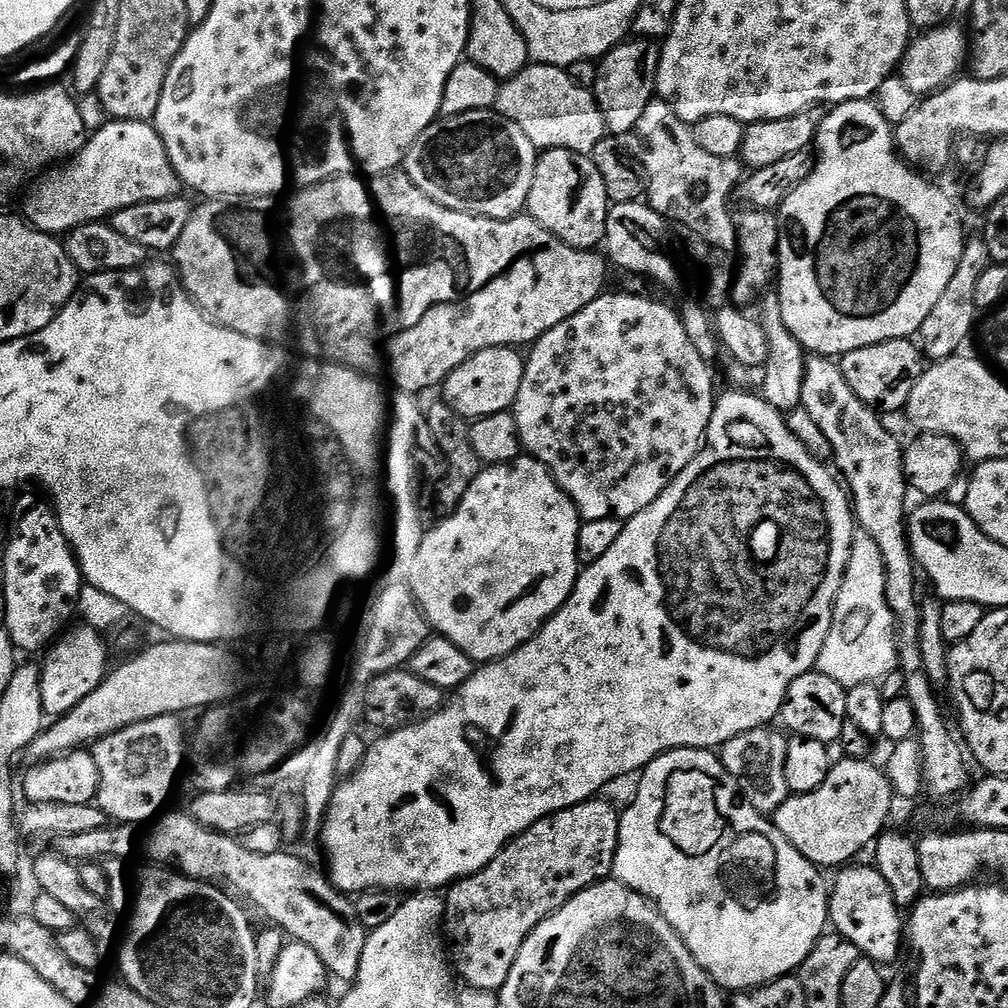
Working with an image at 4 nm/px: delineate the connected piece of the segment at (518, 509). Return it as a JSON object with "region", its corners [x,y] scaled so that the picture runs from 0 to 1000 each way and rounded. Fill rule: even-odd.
{"region":[[[520,450],[515,456],[508,456],[504,460],[490,460],[481,463],[470,474],[470,478],[462,488],[462,494],[454,502],[454,506],[449,508],[447,512],[439,513],[434,519],[437,520],[434,524],[426,523],[421,529],[421,538],[417,543],[415,558],[411,564],[411,574],[407,579],[409,586],[413,589],[414,597],[417,598],[417,605],[421,608],[421,614],[436,630],[440,631],[446,637],[450,637],[450,641],[454,641],[454,645],[458,645],[469,657],[499,655],[510,645],[517,643],[527,631],[531,631],[539,623],[542,616],[570,587],[571,572],[577,566],[577,561],[573,554],[573,532],[576,519],[577,513],[571,504],[571,499],[564,494],[563,489],[557,486],[554,478],[548,473],[548,467],[538,458],[529,456],[527,452]]]}

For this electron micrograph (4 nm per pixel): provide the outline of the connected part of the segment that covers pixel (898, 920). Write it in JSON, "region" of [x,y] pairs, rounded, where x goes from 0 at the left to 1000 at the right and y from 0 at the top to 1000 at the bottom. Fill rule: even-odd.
{"region":[[[837,859],[828,866],[829,874],[826,872],[823,877],[823,888],[821,890],[821,908],[824,920],[847,938],[851,938],[854,949],[858,952],[865,952],[867,955],[880,958],[885,956],[893,948],[893,939],[896,941],[899,937],[899,913],[895,903],[887,895],[887,887],[883,887],[883,879],[879,879],[879,871],[867,859],[861,861],[845,861],[849,859]]]}

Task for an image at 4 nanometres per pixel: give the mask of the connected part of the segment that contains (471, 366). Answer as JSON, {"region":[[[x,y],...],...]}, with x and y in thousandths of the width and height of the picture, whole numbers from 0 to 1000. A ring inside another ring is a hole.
{"region":[[[511,344],[483,345],[470,351],[440,377],[439,396],[454,412],[465,419],[477,417],[486,411],[505,408],[514,395],[522,360],[521,354],[512,349],[515,348]]]}

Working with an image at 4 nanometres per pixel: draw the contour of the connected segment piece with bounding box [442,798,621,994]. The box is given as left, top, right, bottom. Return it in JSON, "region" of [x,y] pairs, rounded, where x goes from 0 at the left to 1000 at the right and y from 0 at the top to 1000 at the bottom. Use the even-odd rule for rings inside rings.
{"region":[[[588,792],[573,800],[565,800],[548,810],[530,815],[518,828],[507,833],[503,839],[476,865],[454,873],[443,882],[439,890],[440,919],[439,928],[446,941],[446,952],[450,957],[453,969],[461,972],[465,981],[478,984],[495,985],[502,970],[506,970],[506,962],[514,950],[514,942],[522,935],[522,931],[546,907],[550,907],[569,887],[581,883],[585,879],[602,873],[607,869],[609,851],[613,843],[613,827],[615,826],[616,807],[599,792]]]}

